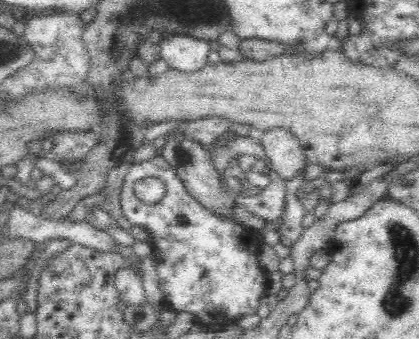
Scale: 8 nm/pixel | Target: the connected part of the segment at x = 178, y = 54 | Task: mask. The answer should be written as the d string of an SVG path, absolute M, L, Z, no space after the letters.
M167 34L159 43L160 57L169 68L184 73L199 71L207 62L209 41L187 35Z

